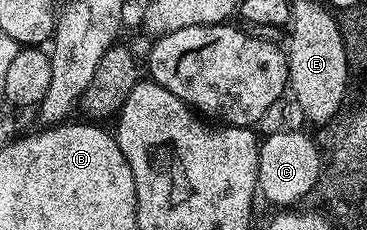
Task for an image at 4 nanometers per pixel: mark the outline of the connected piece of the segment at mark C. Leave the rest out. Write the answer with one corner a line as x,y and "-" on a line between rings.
276,131
273,135
263,136
260,152
258,153
258,181
256,186
261,196
265,195
272,203
277,203
277,208
288,209
299,199
304,199
308,194
316,191
316,182
319,181
322,168
320,151
316,147
316,140
311,134
304,131

